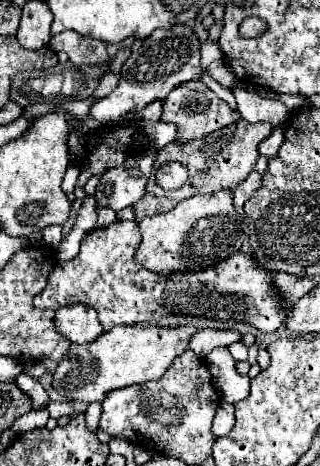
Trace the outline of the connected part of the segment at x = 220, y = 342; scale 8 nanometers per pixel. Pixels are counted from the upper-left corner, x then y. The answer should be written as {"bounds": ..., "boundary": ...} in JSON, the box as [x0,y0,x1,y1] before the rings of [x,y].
{"bounds":[190,329,238,357],"boundary":[[[204,329],[204,331],[198,331],[190,337],[190,349],[196,353],[196,355],[202,355],[206,357],[212,349],[216,347],[228,347],[232,345],[234,341],[238,341],[238,333],[236,331],[216,331],[216,329]]]}

